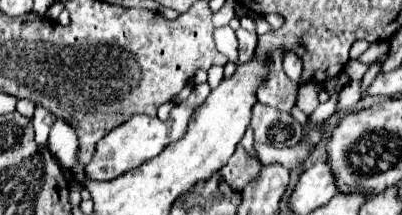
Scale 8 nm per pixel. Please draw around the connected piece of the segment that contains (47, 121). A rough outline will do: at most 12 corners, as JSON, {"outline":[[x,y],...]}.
{"outline":[[43,105],[35,107],[35,141],[47,145],[55,115]]}

